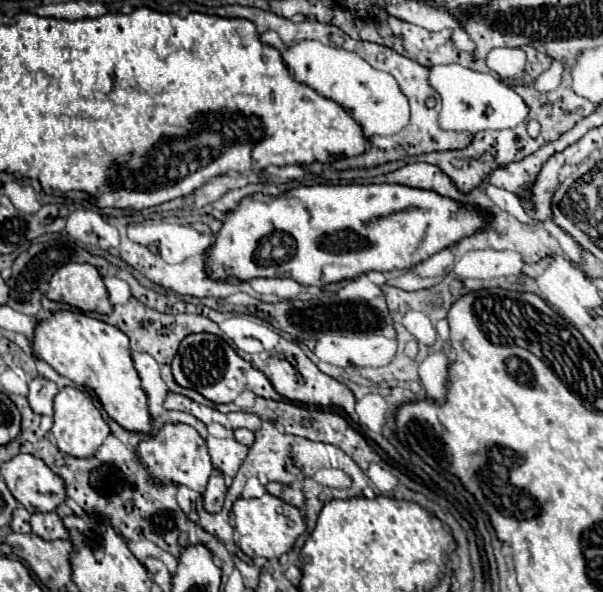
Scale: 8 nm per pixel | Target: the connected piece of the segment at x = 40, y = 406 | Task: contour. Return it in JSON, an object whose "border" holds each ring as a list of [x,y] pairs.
{"border":[[[34,378],[30,382],[28,402],[36,414],[52,414],[54,412],[54,396],[58,392],[56,382],[46,378]]]}

